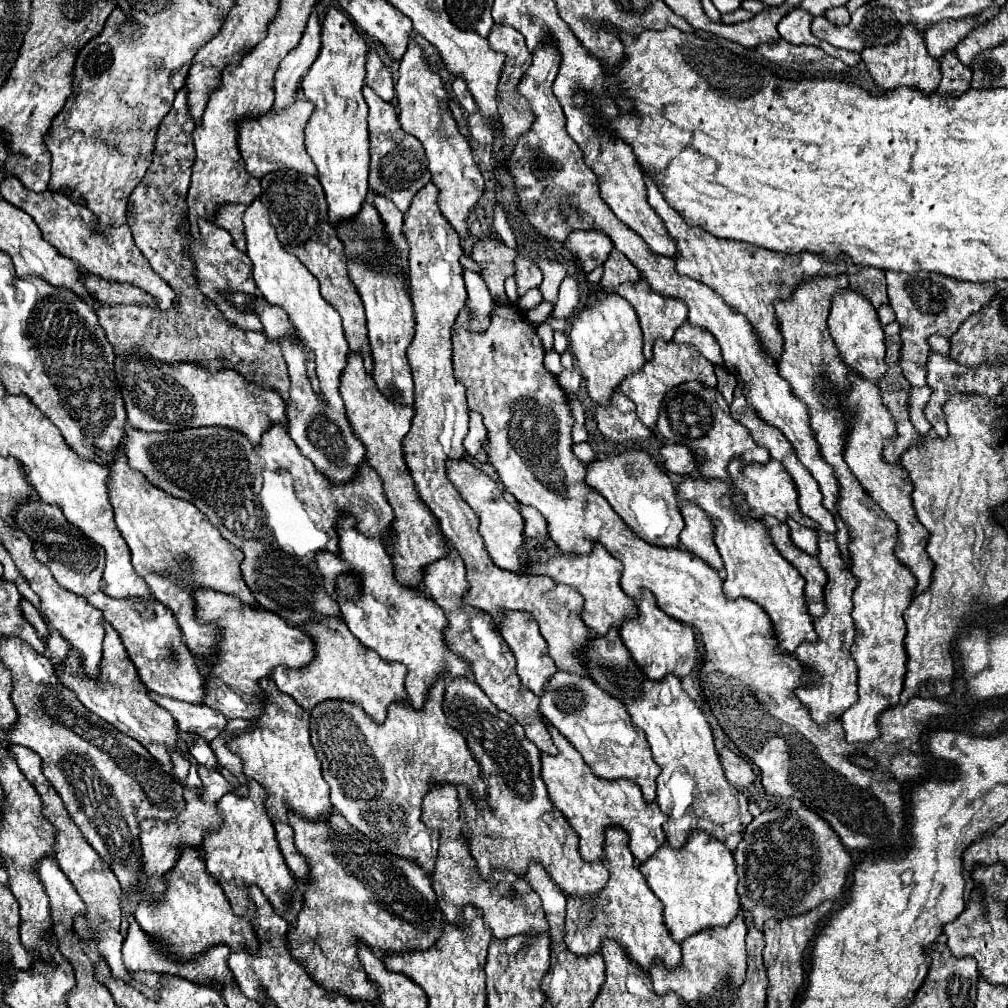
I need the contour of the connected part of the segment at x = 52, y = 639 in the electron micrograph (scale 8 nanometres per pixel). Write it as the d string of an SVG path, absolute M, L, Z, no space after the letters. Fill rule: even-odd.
M49 628L49 630L51 630L49 640L47 640L47 644L49 644L49 654L51 654L51 662L57 664L57 662L61 662L63 656L67 656L69 642L67 642L63 636L59 636L53 628Z

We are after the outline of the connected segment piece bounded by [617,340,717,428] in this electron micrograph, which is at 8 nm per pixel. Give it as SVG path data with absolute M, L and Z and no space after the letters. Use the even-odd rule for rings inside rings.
M657 340L653 348L653 360L647 360L639 372L629 374L621 384L617 386L619 392L629 396L637 404L637 416L647 428L655 428L655 420L659 414L661 400L665 398L667 388L673 388L685 380L701 380L705 386L715 386L715 372L713 364L697 352L695 346L689 344L675 344L675 342L665 342Z

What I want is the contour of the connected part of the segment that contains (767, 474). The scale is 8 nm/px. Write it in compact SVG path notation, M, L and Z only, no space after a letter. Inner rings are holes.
M733 460L729 466L727 466L727 472L729 472L729 478L731 482L741 488L745 492L745 500L747 504L751 506L751 514L755 518L763 518L763 516L773 516L781 522L785 522L787 518L793 518L795 522L799 522L801 526L809 526L809 528L817 528L817 522L805 518L805 514L801 514L799 510L799 504L797 504L797 490L795 490L795 484L793 480L789 478L789 474L785 472L785 468L781 468L781 464L777 464L775 460L769 460L767 464L747 464L743 468L739 468L739 460Z

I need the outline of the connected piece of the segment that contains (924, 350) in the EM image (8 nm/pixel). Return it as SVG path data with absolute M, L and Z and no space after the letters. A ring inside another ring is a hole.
M885 272L885 276L887 276L889 304L895 310L897 322L901 326L903 374L911 386L927 384L925 372L927 372L927 360L931 354L927 338L933 334L953 336L959 330L959 326L967 320L967 316L979 312L983 306L991 302L999 286L983 284L983 282L961 282L961 280L953 280L949 276L935 274L935 272L915 272L915 274Z

